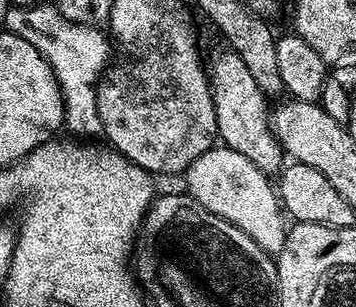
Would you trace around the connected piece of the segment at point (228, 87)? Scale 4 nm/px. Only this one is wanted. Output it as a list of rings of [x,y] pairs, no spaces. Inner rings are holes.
[[[217,41],[214,47],[204,48],[203,62],[205,74],[211,80],[213,112],[220,142],[243,153],[243,157],[247,157],[247,161],[255,164],[260,171],[280,172],[283,152],[273,132],[270,108],[265,108],[267,96],[259,89],[259,85],[255,85],[255,77],[251,77],[247,65],[243,65],[243,57],[239,57],[239,53],[235,53],[228,43]]]

